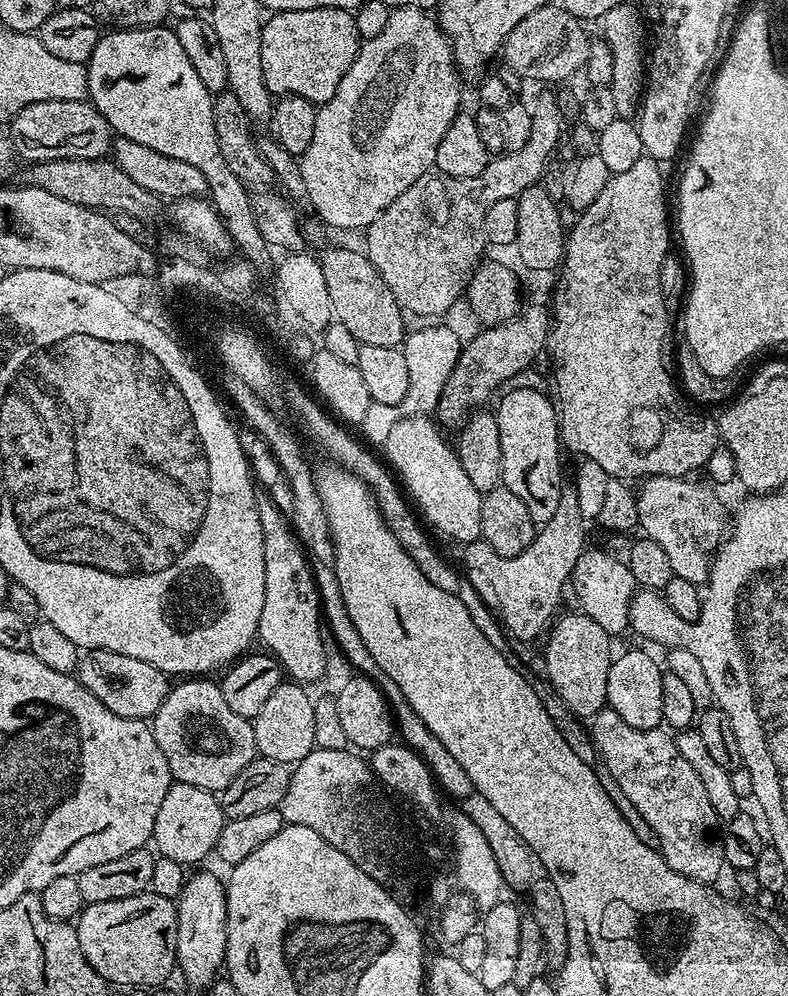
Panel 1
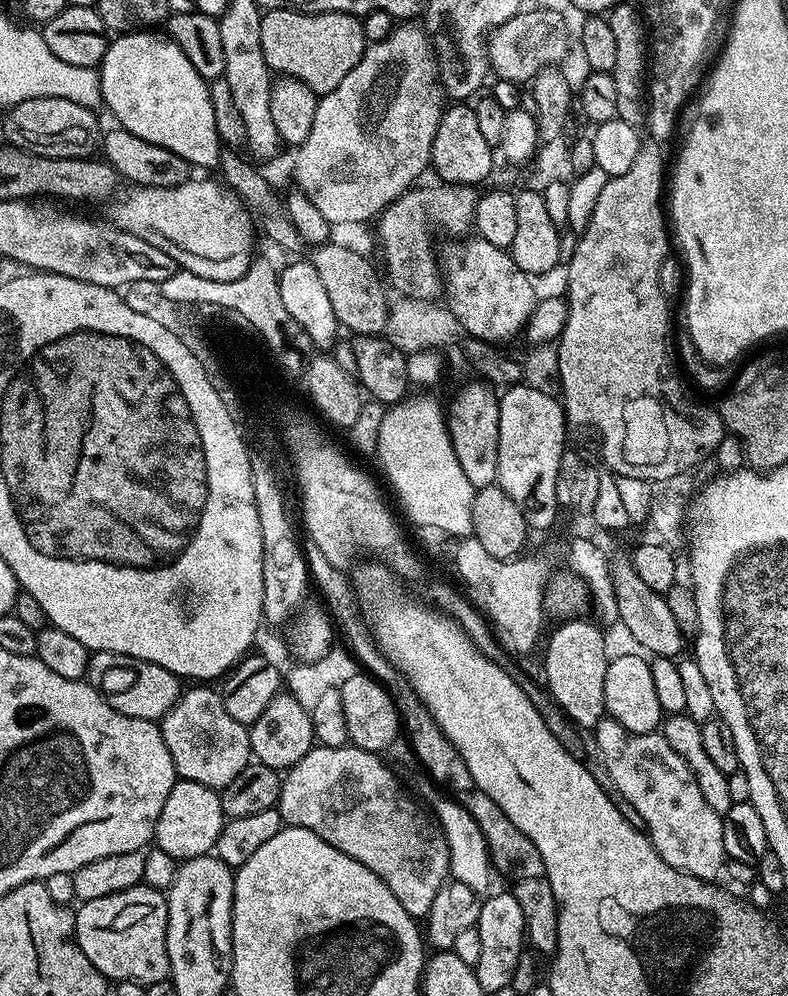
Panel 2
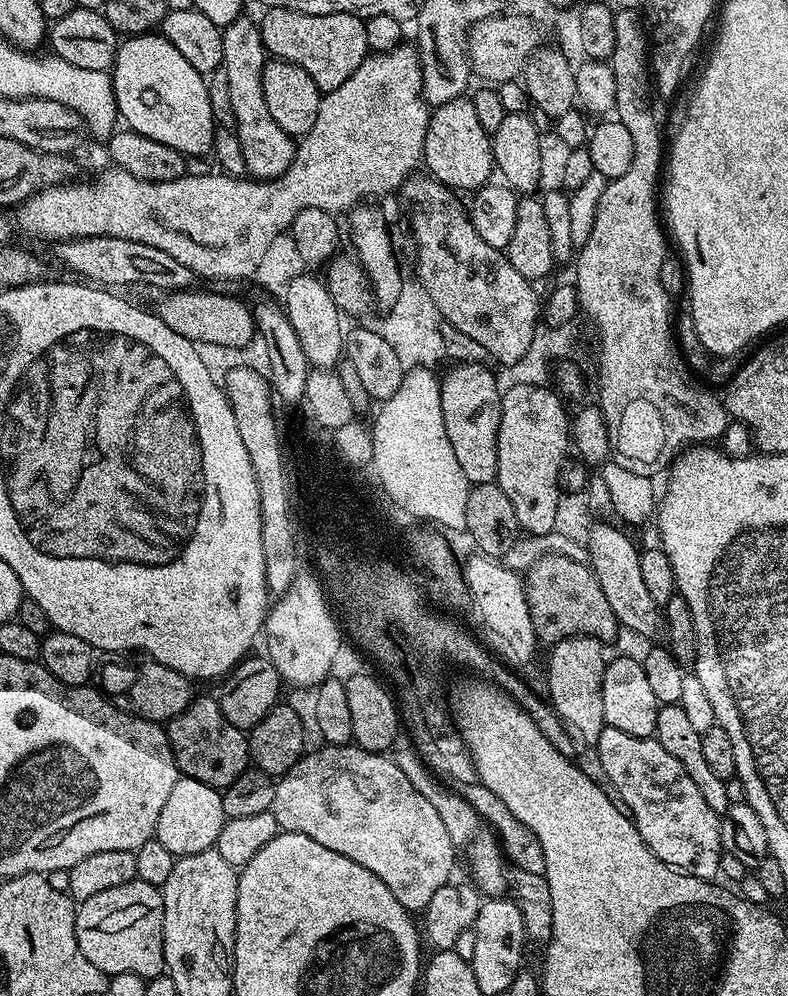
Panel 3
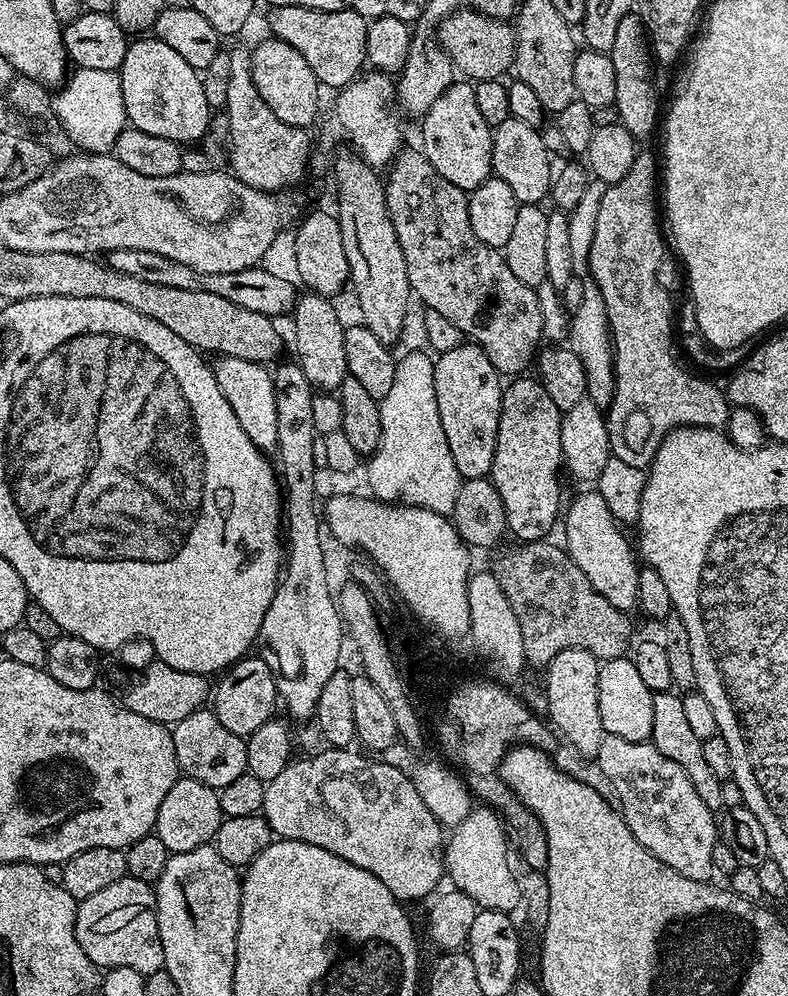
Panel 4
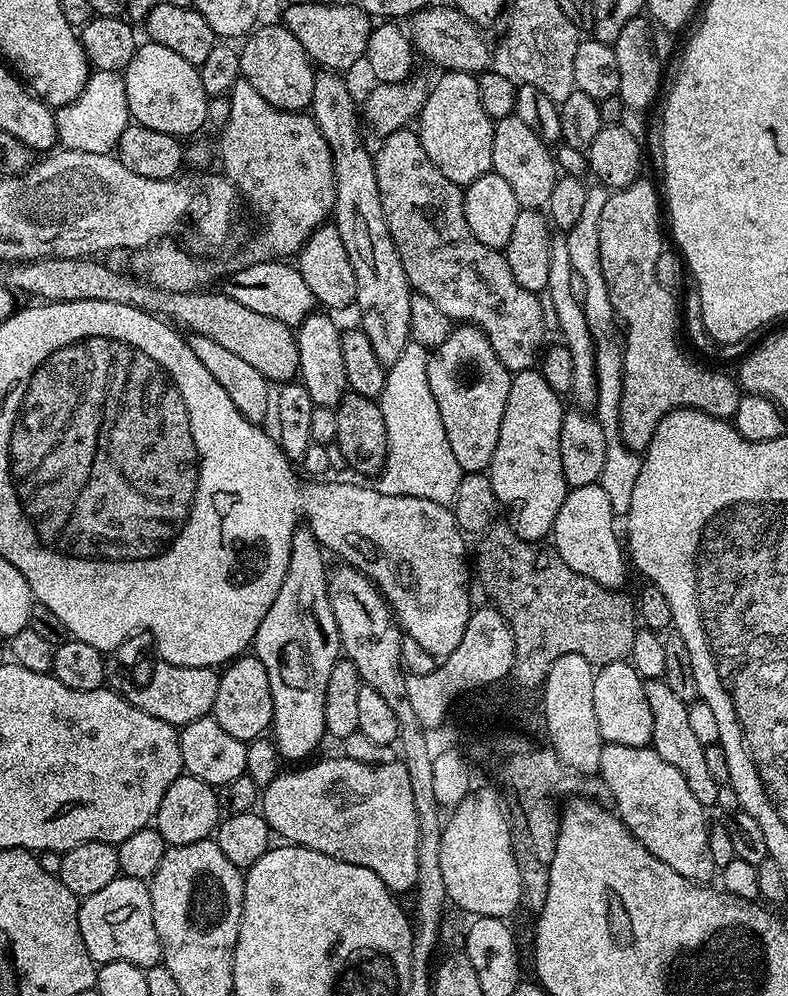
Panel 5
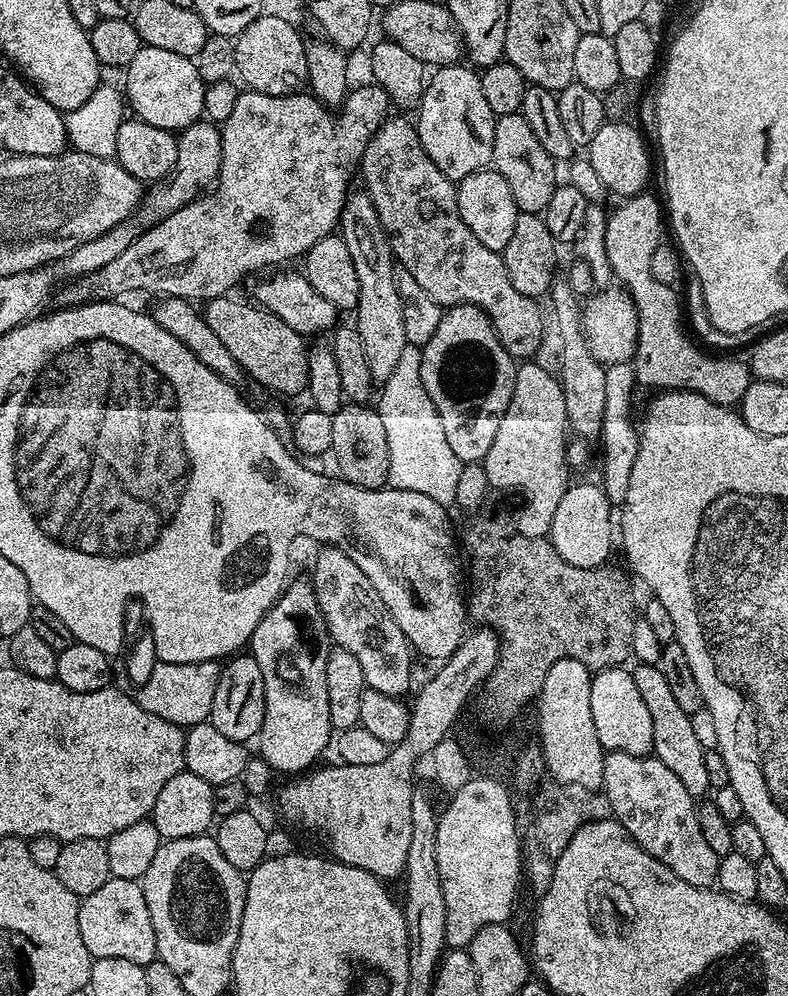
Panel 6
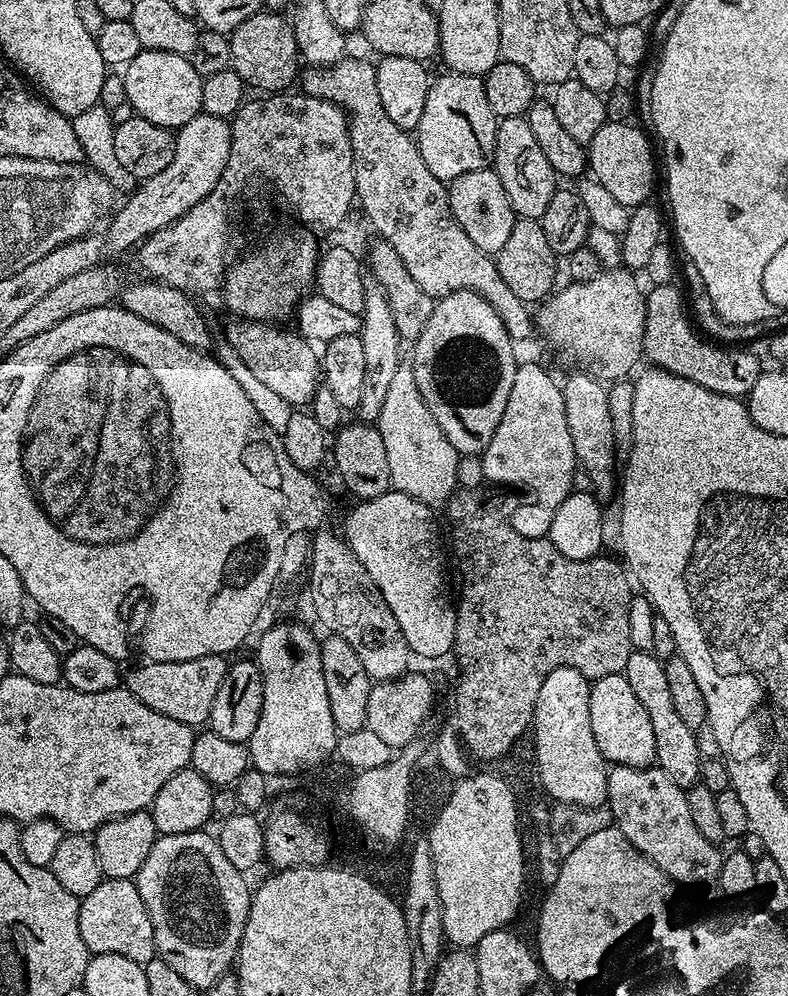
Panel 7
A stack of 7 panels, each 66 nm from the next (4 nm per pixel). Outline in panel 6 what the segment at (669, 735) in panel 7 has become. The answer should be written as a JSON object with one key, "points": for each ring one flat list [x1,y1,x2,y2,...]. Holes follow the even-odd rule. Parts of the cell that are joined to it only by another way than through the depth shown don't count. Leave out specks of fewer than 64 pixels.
{"points":[[637,663,631,669,631,674,634,678,634,686,638,686,638,694,642,694,642,702,646,702,646,710,650,713,650,723,654,726,652,752,682,781,682,786,686,786,686,790,693,798,709,795,710,778,706,778,706,751,702,743,698,742,697,735,694,734,691,715,686,710,682,710,682,706,678,706,678,701,675,700,674,693,670,691,670,685,666,683,662,670,655,664]]}

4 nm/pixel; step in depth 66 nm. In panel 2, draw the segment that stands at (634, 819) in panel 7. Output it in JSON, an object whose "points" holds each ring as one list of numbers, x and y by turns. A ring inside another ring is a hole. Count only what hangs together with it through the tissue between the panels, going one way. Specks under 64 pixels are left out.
{"points":[[611,718,599,720,595,726,594,735,596,735,595,751,598,753,600,763,608,771,610,782,618,786,619,796,626,798,626,802,630,802,630,806,638,810,643,831,658,850,660,857,671,868,690,874,694,878,709,882,719,881,725,871,726,863,722,842,724,818,714,810,710,810,706,798,702,798,702,790,698,790,698,782,694,774,690,774,690,766,686,766,686,762,682,762,682,758,674,754,670,742,666,742,666,738,659,731,646,734,628,732,626,726]]}

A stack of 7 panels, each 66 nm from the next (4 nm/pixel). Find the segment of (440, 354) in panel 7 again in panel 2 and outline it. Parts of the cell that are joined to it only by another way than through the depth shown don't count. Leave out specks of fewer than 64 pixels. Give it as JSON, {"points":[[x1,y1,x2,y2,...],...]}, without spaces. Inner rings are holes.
{"points":[[487,383,468,384,452,400,452,405,446,408,448,433,454,446,454,454,458,454,458,463,466,478,476,489,489,488,497,483,498,470,498,414,500,401,497,393]]}

